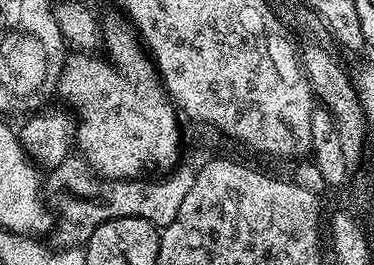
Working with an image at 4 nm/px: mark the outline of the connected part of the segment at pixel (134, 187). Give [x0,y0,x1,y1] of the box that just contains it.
[44,156,196,248]

